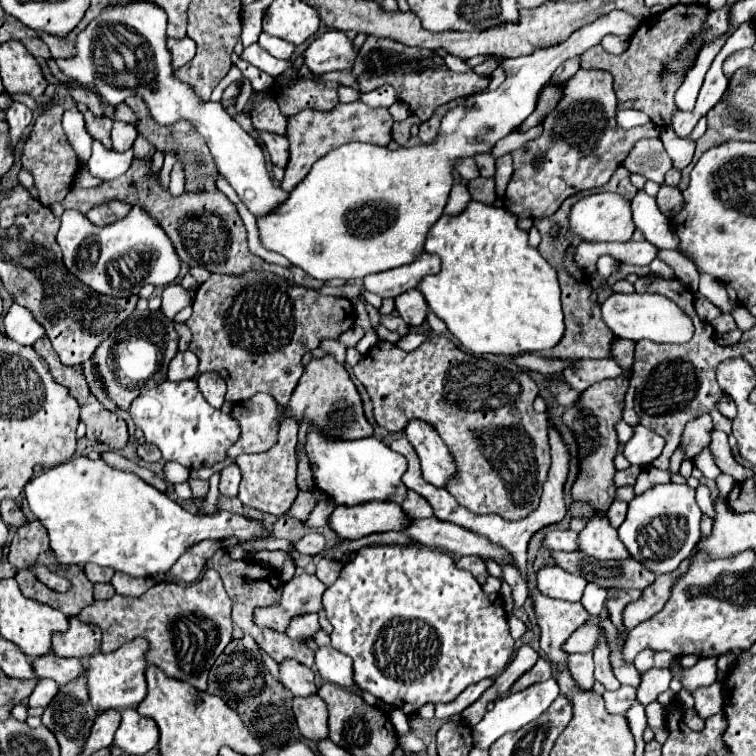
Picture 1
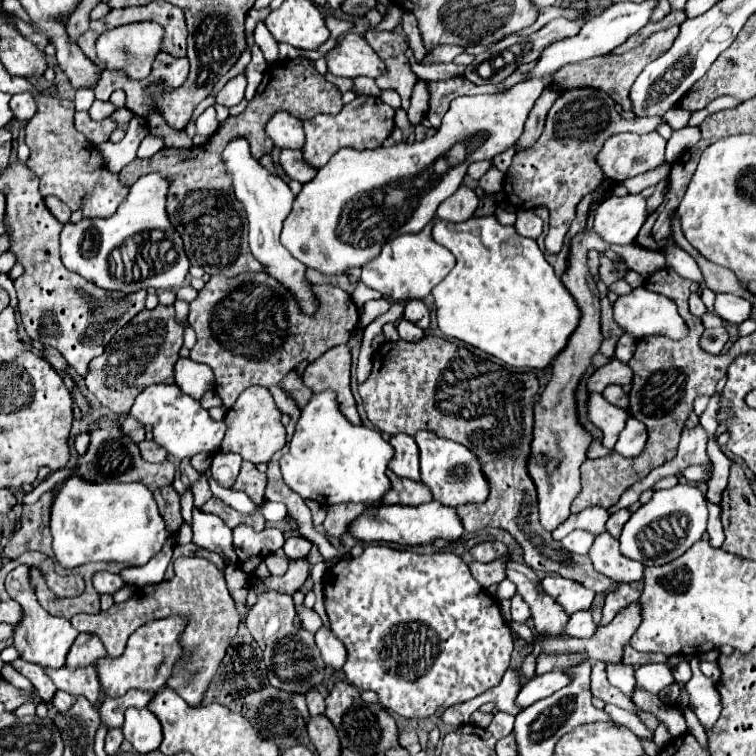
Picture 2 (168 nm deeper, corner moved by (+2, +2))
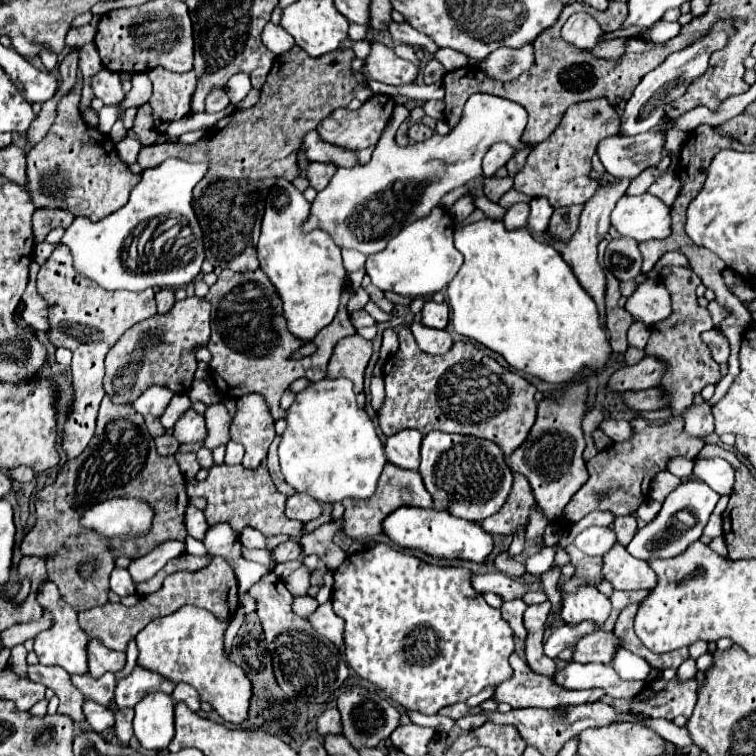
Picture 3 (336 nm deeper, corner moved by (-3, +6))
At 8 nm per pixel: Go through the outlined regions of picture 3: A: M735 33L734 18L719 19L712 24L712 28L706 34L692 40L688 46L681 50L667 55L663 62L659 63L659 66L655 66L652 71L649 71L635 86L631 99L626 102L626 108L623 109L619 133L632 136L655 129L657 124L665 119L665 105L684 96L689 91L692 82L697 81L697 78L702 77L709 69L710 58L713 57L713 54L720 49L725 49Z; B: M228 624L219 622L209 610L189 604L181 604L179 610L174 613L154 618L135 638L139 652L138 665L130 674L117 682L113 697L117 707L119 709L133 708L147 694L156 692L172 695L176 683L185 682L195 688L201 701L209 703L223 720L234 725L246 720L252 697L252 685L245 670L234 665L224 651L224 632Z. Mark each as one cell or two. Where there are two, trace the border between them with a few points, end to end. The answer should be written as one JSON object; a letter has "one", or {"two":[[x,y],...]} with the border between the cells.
{"A":"one","B":{"two":[[137,667],[155,671],[175,683]]}}

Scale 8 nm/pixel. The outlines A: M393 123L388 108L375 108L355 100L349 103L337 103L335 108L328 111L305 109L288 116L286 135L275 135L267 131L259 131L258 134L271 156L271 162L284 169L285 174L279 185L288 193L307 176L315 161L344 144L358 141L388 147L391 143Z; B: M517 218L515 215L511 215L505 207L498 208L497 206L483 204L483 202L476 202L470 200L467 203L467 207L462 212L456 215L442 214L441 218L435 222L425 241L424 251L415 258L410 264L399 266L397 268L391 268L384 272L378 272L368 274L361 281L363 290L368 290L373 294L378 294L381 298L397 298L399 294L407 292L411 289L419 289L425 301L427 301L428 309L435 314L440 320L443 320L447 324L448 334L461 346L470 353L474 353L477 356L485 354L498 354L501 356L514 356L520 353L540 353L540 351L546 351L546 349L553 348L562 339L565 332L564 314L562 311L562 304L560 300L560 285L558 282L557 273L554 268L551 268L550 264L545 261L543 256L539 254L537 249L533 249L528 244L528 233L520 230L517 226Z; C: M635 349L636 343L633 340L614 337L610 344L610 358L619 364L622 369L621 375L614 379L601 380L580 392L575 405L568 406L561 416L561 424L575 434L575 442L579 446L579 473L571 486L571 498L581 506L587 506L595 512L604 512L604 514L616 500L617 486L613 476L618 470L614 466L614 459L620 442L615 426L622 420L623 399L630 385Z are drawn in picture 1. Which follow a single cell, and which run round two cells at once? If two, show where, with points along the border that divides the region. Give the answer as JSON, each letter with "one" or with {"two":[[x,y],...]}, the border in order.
{"A":{"two":[[286,135],[288,157],[284,168]]},"B":{"two":[[424,251],[439,259],[439,270],[434,274],[425,275],[418,282],[418,288]]},"C":"one"}

